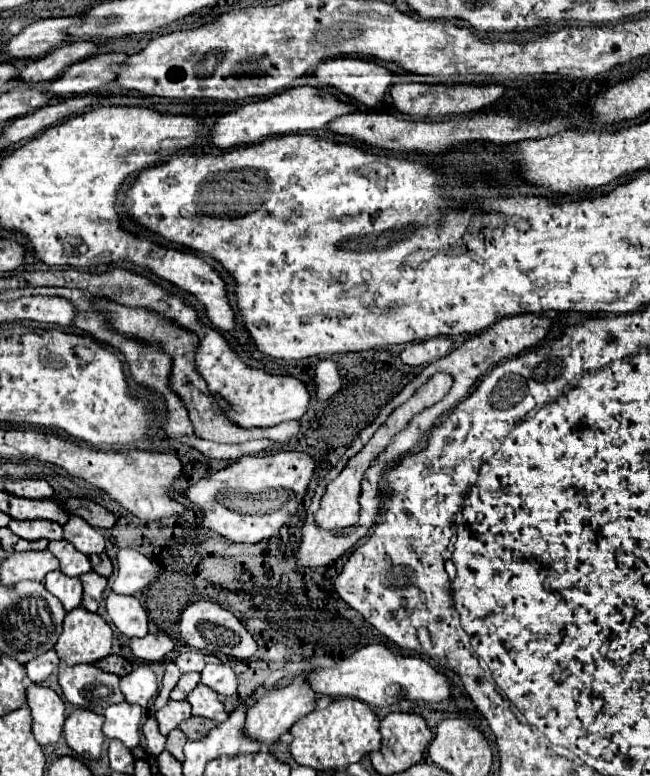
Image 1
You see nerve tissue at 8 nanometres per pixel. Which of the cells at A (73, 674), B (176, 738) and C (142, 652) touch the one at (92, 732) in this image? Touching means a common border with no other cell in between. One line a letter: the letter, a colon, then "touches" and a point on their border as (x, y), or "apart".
A: touches (91, 711)
B: apart
C: apart

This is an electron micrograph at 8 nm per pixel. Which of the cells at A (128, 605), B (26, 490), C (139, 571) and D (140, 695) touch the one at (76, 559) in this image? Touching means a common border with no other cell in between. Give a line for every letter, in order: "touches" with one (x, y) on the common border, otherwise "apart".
A: apart
B: apart
C: apart
D: apart

